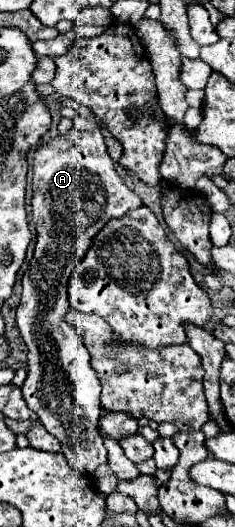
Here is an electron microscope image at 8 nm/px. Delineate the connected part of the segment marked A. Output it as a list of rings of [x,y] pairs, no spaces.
[[[76,116],[68,134],[36,150],[32,180],[32,220],[36,224],[36,250],[30,270],[22,276],[22,302],[16,322],[28,346],[28,376],[22,396],[42,426],[62,444],[62,454],[74,470],[92,476],[106,462],[106,448],[98,434],[100,382],[90,366],[90,352],[76,330],[62,318],[70,310],[68,280],[80,264],[92,238],[112,218],[138,208],[138,196],[124,184],[108,156],[100,120]]]

